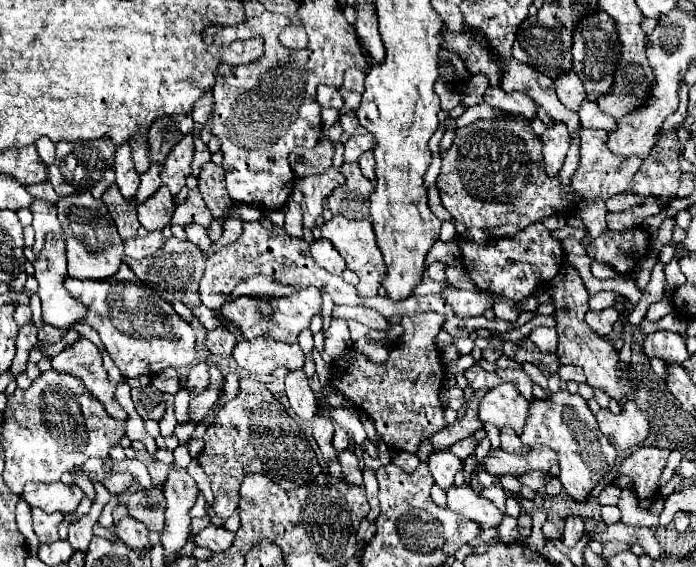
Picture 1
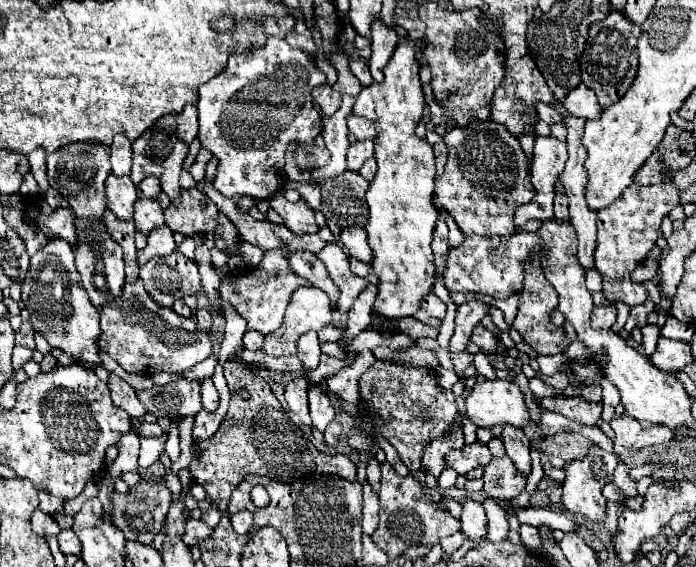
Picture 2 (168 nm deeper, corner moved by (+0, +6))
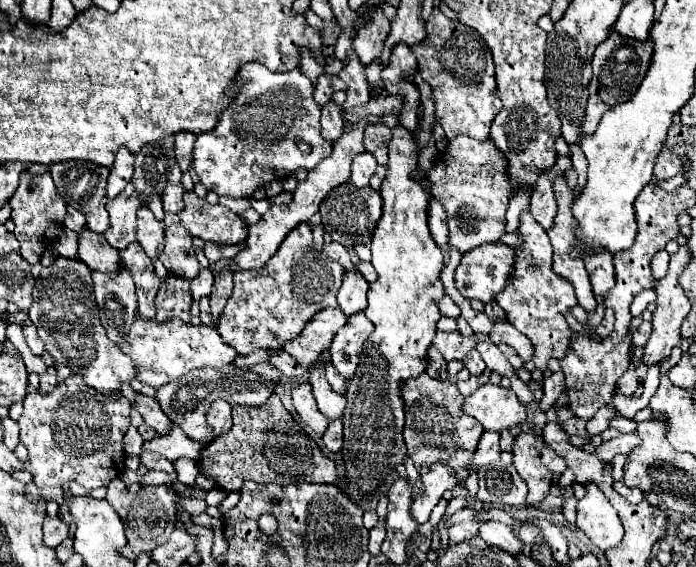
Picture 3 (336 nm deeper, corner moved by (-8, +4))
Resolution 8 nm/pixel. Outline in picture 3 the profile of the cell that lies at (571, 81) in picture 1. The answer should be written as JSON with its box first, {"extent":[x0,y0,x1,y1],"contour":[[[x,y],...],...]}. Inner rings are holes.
{"extent":[582,95,610,133],"contour":[[[590,95],[588,99],[588,105],[586,105],[586,115],[584,115],[584,121],[582,121],[582,131],[584,133],[594,133],[600,119],[602,119],[602,113],[608,111],[610,107],[596,95]]]}

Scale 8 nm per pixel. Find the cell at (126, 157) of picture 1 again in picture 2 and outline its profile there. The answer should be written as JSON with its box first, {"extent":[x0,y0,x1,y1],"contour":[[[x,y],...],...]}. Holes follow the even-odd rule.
{"extent":[106,175,136,219],"contour":[[[110,175],[106,181],[106,207],[118,219],[132,219],[134,201],[136,201],[136,187],[130,177],[114,177]]]}

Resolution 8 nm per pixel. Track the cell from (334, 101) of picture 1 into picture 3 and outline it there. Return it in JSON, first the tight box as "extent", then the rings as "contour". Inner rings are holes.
{"extent":[322,101,344,143],"contour":[[[334,101],[326,103],[322,107],[322,135],[324,135],[324,139],[334,143],[342,135],[342,125],[344,125],[342,107]]]}

